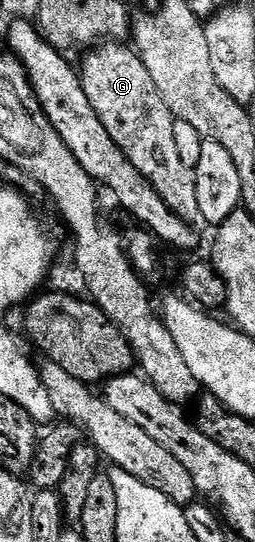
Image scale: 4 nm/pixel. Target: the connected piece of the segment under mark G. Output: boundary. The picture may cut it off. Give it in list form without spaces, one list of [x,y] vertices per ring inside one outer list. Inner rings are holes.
[[[122,41],[100,42],[80,66],[82,88],[100,121],[121,149],[174,212],[183,217],[197,216],[198,180],[187,165],[182,167],[179,146],[176,145],[175,115],[169,100],[152,81],[138,51]]]

